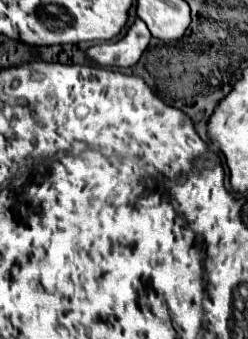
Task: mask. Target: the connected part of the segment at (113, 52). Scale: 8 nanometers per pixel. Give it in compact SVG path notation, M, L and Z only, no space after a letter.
M136 19L128 33L114 43L100 43L88 49L88 57L104 67L132 67L150 45L150 31L142 19Z

